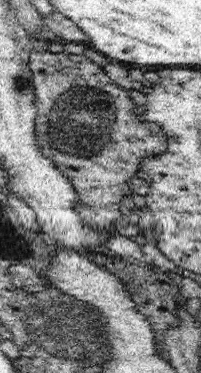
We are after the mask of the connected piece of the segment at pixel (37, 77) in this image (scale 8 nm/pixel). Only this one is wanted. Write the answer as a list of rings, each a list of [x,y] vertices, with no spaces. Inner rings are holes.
[[[48,50],[41,52],[32,51],[28,66],[32,71],[32,84],[35,88],[35,138],[36,144],[39,145],[40,153],[43,155],[43,158],[50,160],[55,165],[55,168],[71,182],[72,188],[75,188],[75,212],[79,214],[80,221],[83,222],[84,227],[98,229],[98,231],[113,227],[113,223],[119,217],[122,217],[120,206],[123,203],[123,197],[132,195],[130,182],[138,177],[142,161],[146,160],[147,157],[157,157],[166,153],[168,138],[164,133],[164,129],[158,123],[149,123],[149,121],[143,120],[139,106],[131,100],[131,93],[127,89],[115,85],[115,82],[107,77],[107,72],[98,63],[89,60],[84,54],[76,55],[65,51],[52,53]]]

